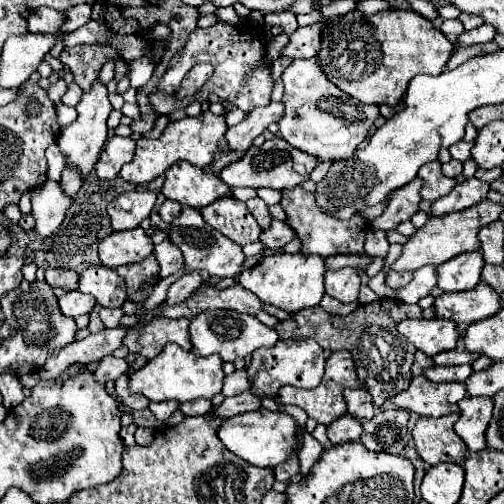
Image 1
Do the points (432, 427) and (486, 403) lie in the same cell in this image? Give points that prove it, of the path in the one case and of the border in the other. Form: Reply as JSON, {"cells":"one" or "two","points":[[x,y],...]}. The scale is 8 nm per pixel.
{"cells":"two","points":[[460,413],[460,418],[454,425],[454,429],[455,432],[463,439],[463,442],[465,442],[465,444],[467,445],[468,453]]}

